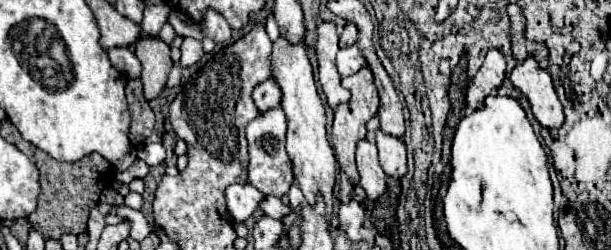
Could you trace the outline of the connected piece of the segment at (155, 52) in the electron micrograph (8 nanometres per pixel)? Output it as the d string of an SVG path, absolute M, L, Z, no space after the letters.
M143 37L137 43L135 55L139 57L139 61L143 65L145 99L151 101L163 91L163 87L167 83L167 75L173 67L171 47L165 41L161 41L159 37Z

